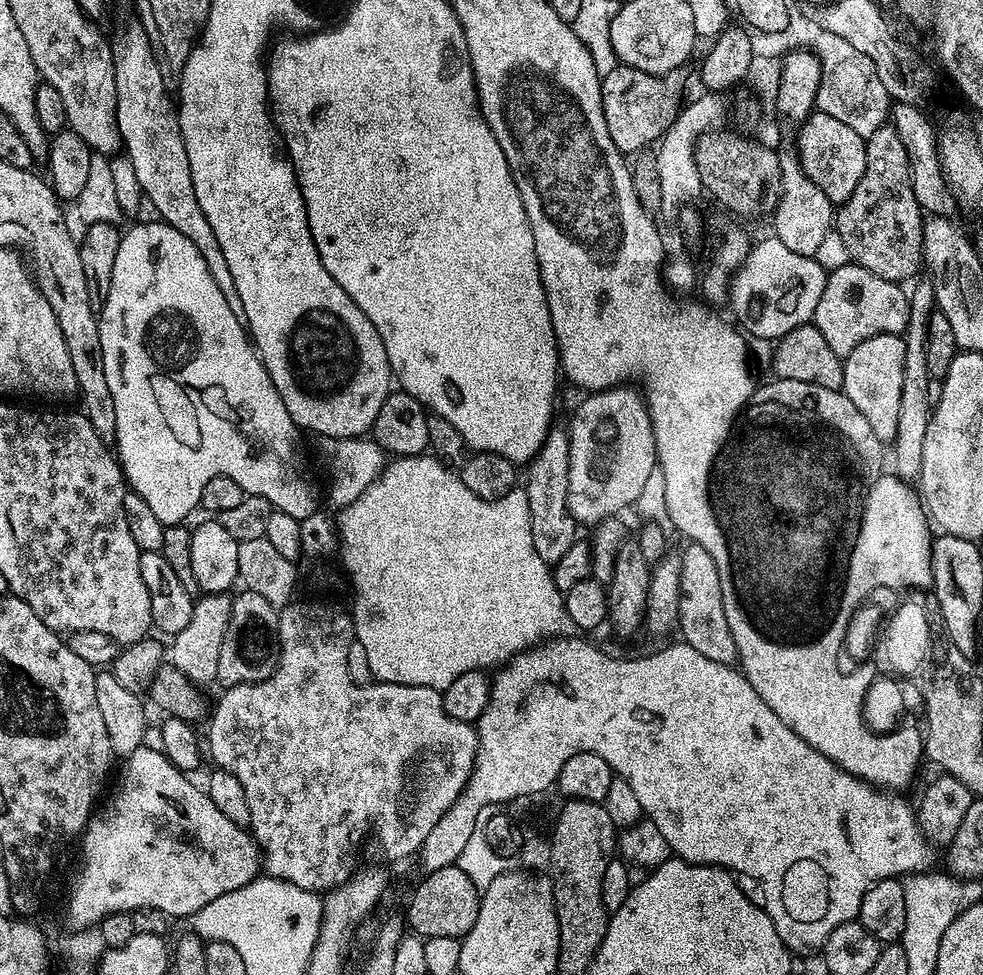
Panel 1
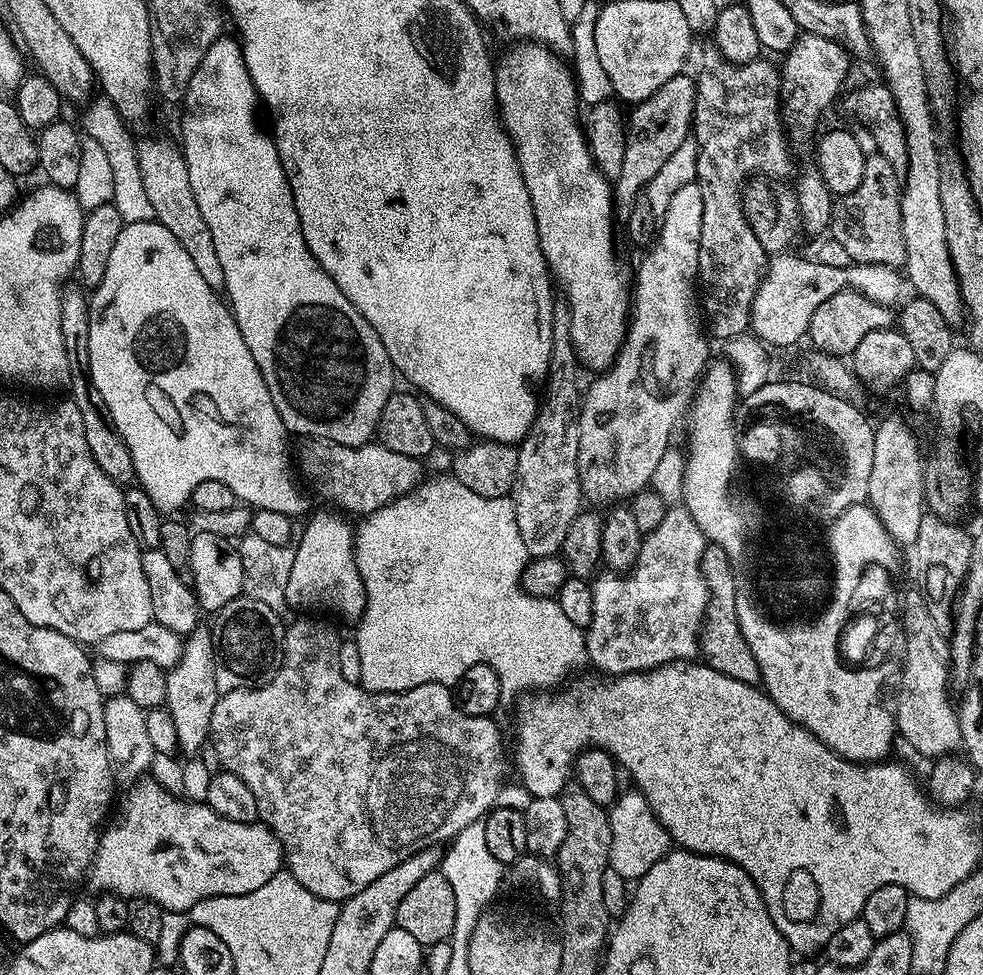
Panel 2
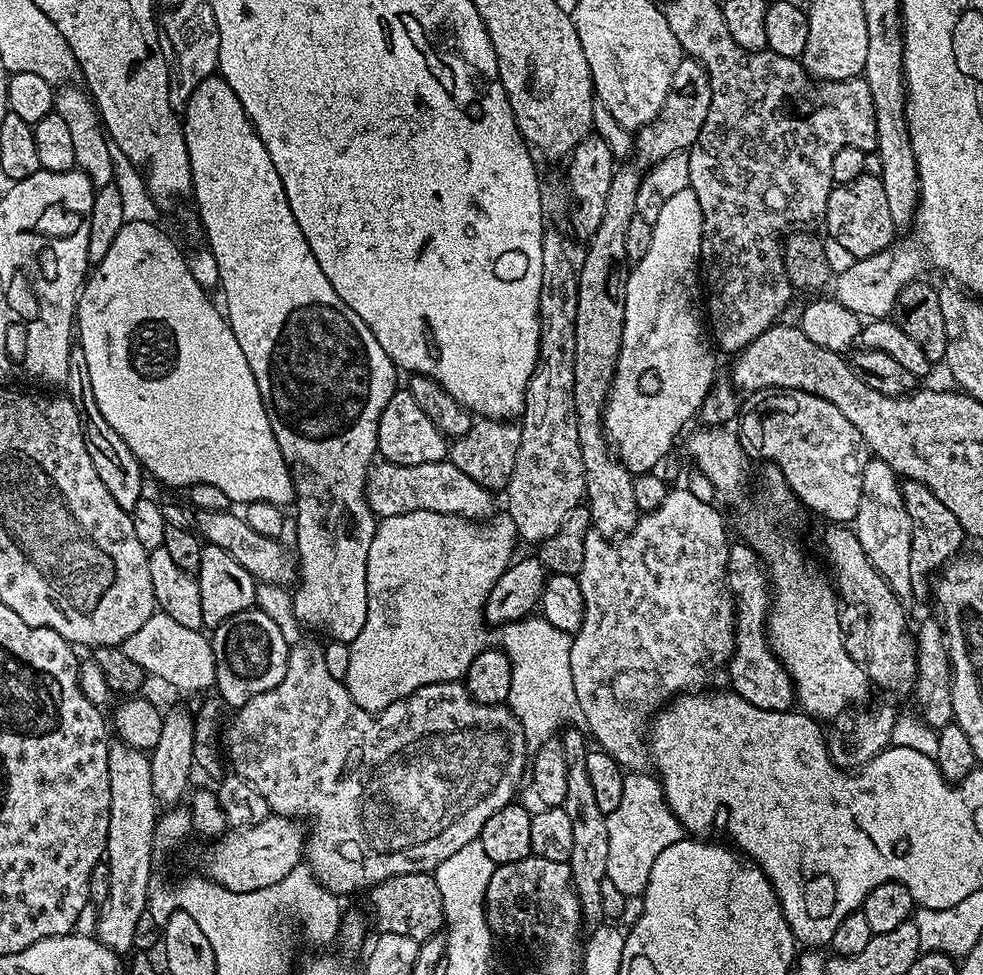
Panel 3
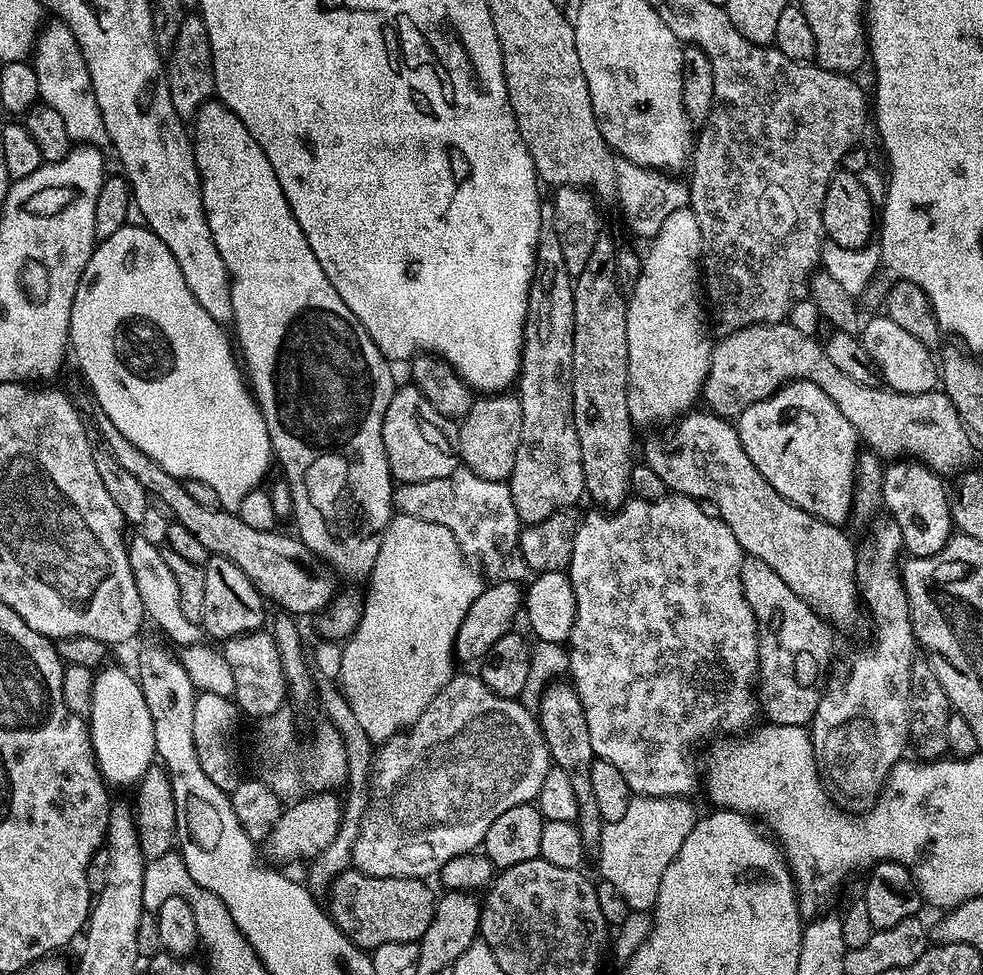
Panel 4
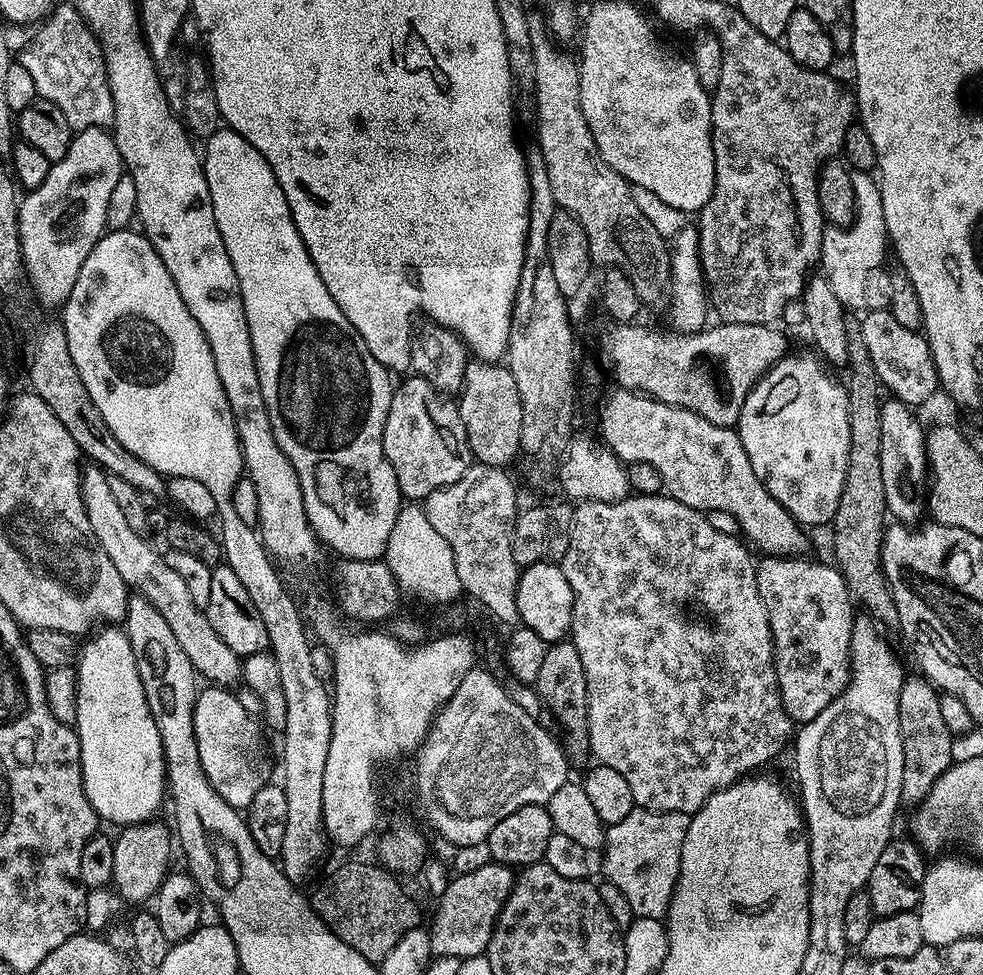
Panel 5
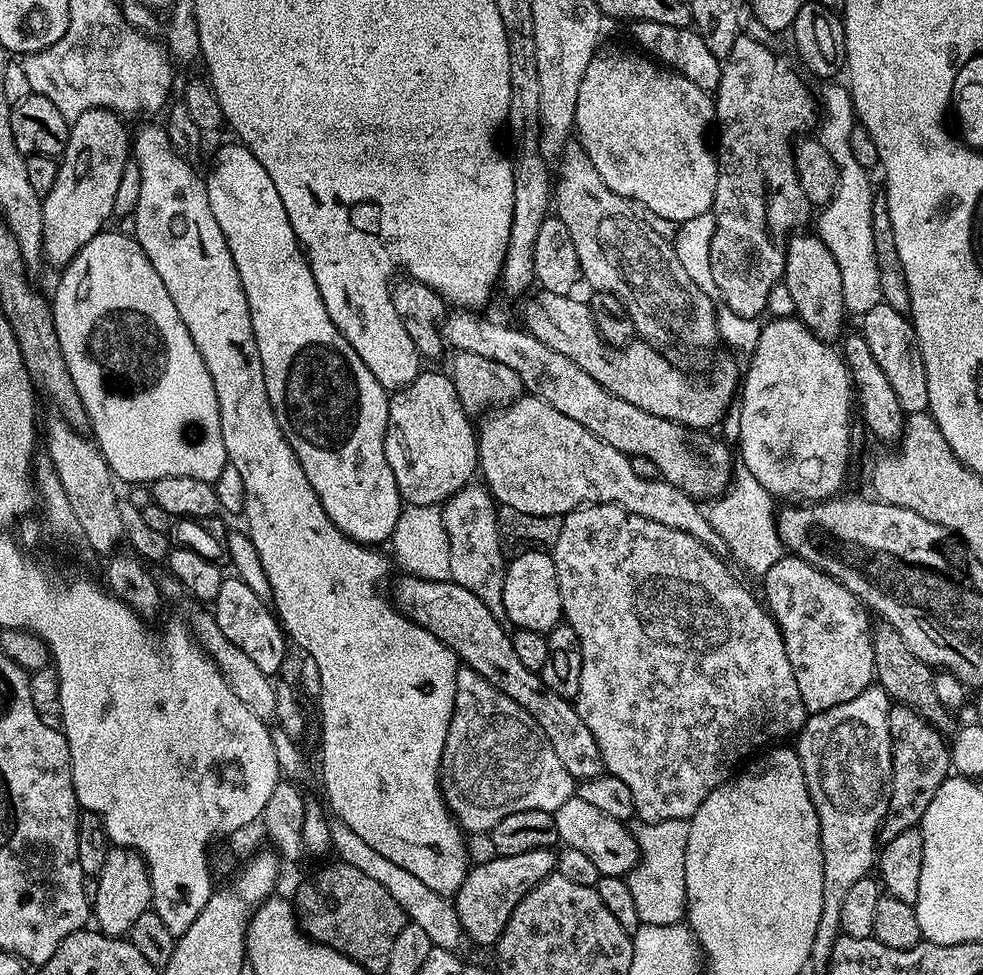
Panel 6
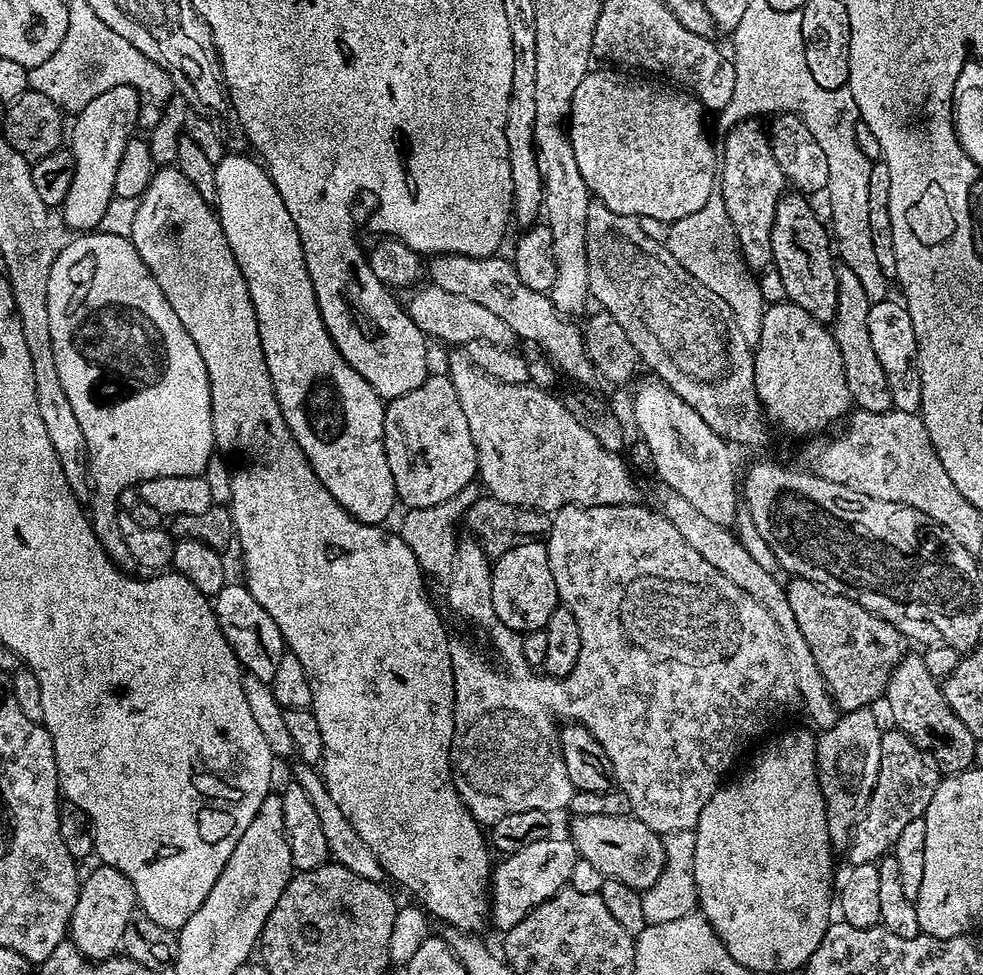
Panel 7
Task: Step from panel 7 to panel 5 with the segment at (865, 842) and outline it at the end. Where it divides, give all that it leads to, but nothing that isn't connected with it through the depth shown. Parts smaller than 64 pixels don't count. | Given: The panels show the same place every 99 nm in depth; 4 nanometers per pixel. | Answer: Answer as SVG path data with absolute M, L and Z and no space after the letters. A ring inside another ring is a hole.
M922 674L909 675L902 686L902 694L898 694L898 726L902 734L902 790L900 791L901 805L915 806L921 804L932 794L932 787L946 774L948 767L953 764L951 744L954 739L950 730L946 730L946 722L942 719L941 693Z

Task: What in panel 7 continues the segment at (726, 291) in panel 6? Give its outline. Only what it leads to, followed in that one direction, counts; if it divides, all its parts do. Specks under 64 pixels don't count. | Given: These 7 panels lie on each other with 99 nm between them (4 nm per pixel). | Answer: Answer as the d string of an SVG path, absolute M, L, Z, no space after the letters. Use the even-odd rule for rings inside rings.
M753 118L727 129L722 148L722 163L718 168L718 194L726 206L726 214L730 214L730 222L734 226L736 241L740 244L740 252L744 263L752 270L764 270L772 264L772 243L770 234L774 226L774 213L780 197L785 195L786 181L778 162L774 162L774 154L770 150L767 131L760 128L761 121Z

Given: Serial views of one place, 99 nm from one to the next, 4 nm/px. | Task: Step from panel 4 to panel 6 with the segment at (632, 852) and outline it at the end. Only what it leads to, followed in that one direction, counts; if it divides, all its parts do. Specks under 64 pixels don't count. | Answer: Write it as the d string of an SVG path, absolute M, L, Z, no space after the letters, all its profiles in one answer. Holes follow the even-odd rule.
M667 819L662 823L639 823L636 842L641 854L641 863L629 869L626 876L634 906L637 907L641 924L672 925L679 923L686 914L687 904L685 858L689 842L688 820Z

